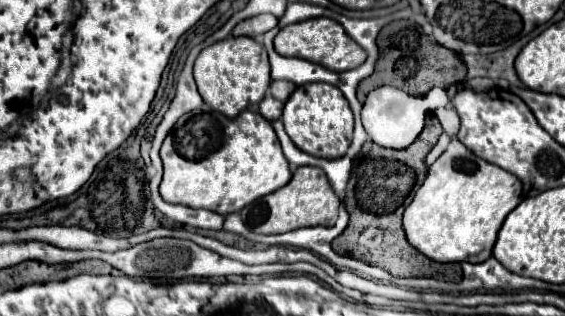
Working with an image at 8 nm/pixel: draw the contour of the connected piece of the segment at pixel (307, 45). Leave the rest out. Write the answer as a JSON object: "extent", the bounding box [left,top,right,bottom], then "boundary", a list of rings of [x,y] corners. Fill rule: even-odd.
{"extent":[274,17,366,71],"boundary":[[[328,17],[306,19],[300,23],[282,27],[280,33],[274,37],[274,47],[280,55],[308,59],[308,61],[314,61],[332,71],[350,71],[350,69],[360,67],[366,61],[366,51],[362,47],[358,47],[358,43],[346,35],[346,31],[340,23],[336,23],[334,19],[328,19]]]}

